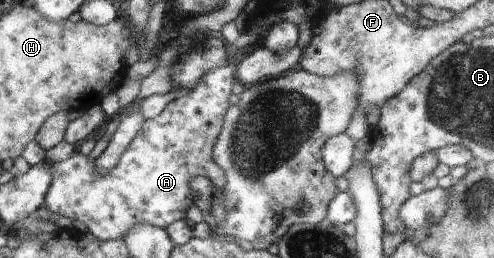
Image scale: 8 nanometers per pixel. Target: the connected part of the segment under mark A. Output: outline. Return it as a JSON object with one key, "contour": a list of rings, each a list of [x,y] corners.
{"contour":[[[229,47],[228,55],[235,58],[233,64],[212,69],[187,93],[176,96],[165,110],[152,119],[144,119],[143,126],[127,145],[119,162],[107,173],[106,177],[95,172],[94,163],[89,163],[87,156],[76,150],[74,156],[59,162],[49,161],[52,179],[48,188],[45,205],[59,216],[77,220],[85,224],[88,232],[100,241],[124,239],[136,225],[151,225],[166,229],[171,223],[185,218],[185,212],[192,204],[190,182],[194,176],[203,175],[210,178],[218,189],[224,187],[226,180],[224,170],[215,164],[212,157],[213,147],[224,123],[225,113],[229,110],[231,88],[238,78],[235,77],[241,54],[248,53],[249,48]]]}

